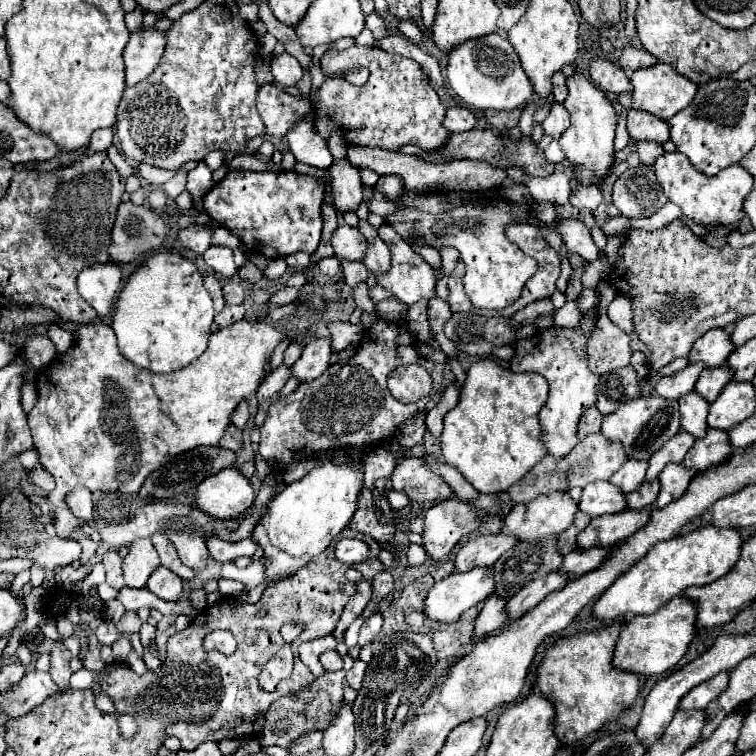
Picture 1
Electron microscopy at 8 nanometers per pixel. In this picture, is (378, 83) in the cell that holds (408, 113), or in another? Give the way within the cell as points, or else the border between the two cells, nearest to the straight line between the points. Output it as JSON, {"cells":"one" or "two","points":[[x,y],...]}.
{"cells":"one","points":[[409,112]]}

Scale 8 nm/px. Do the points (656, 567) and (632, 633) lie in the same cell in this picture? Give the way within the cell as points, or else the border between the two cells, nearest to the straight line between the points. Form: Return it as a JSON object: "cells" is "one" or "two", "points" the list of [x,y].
{"cells":"two","points":[[630,617],[654,614],[660,610],[660,607],[669,603],[670,599],[683,594]]}

